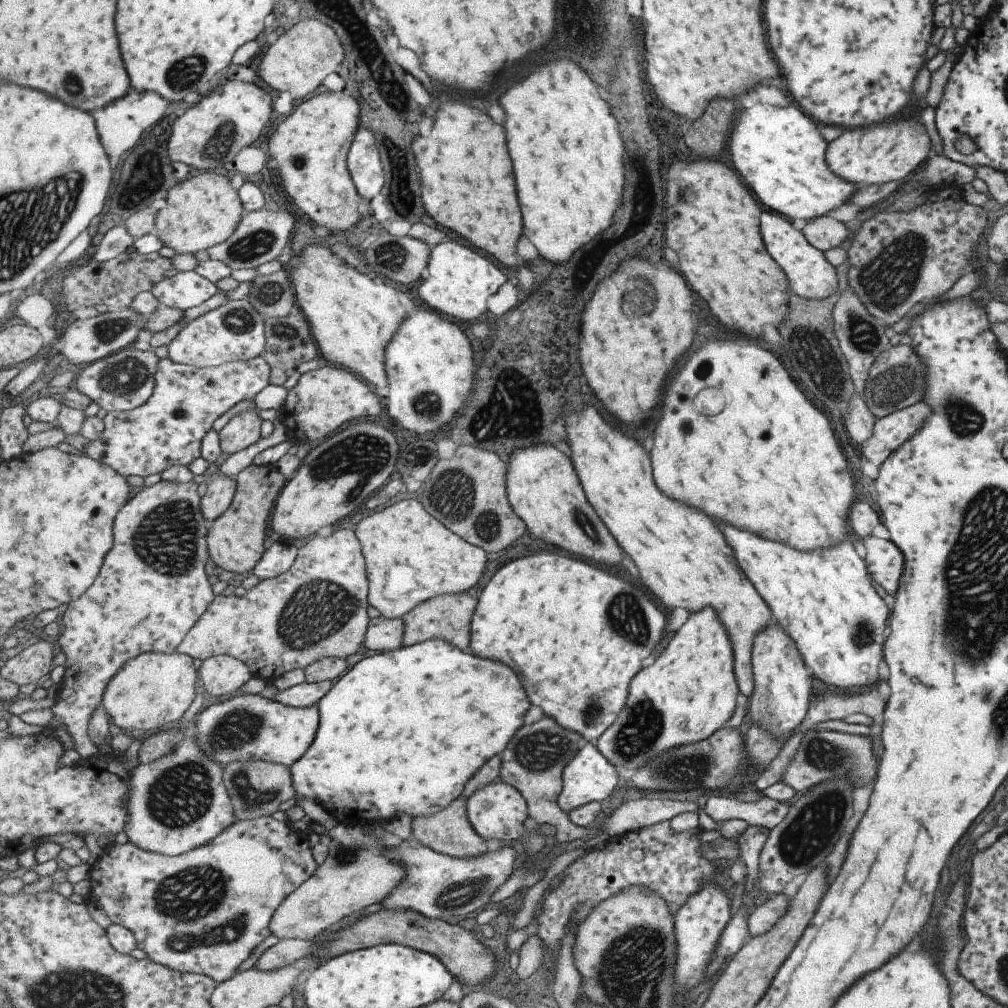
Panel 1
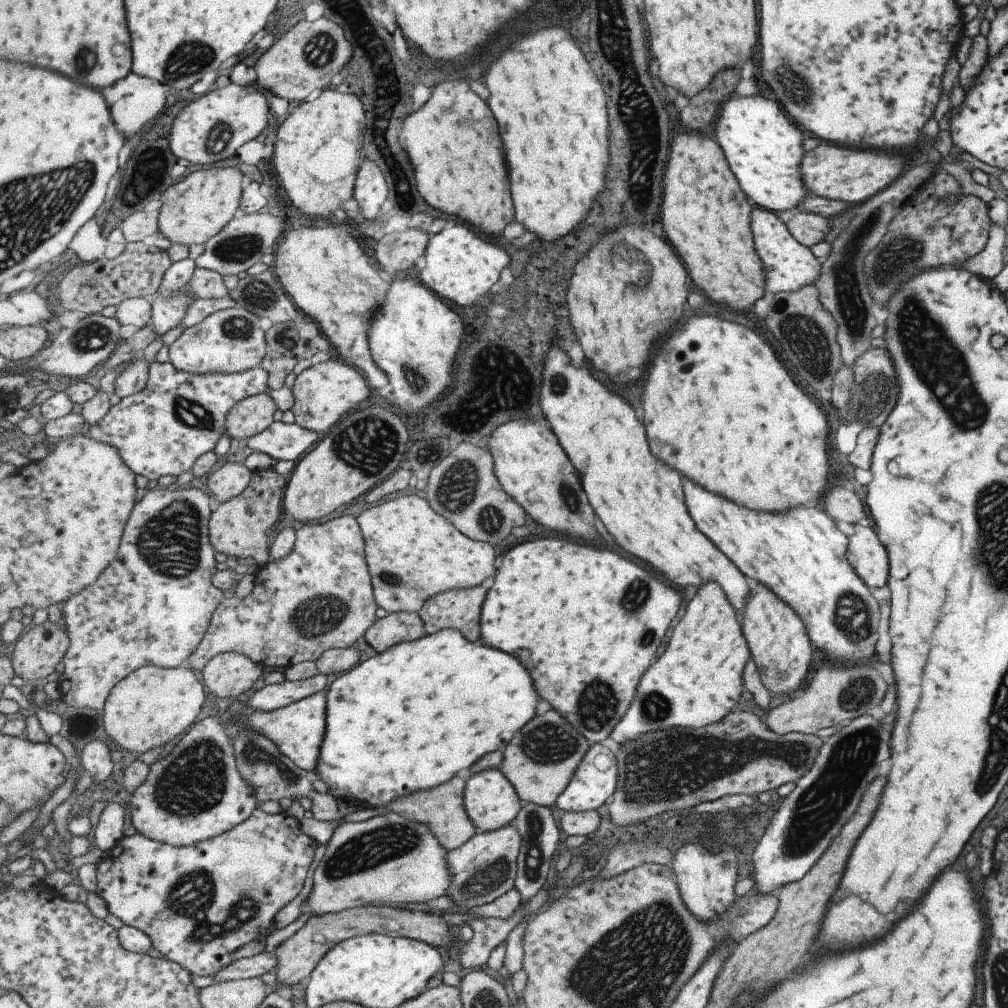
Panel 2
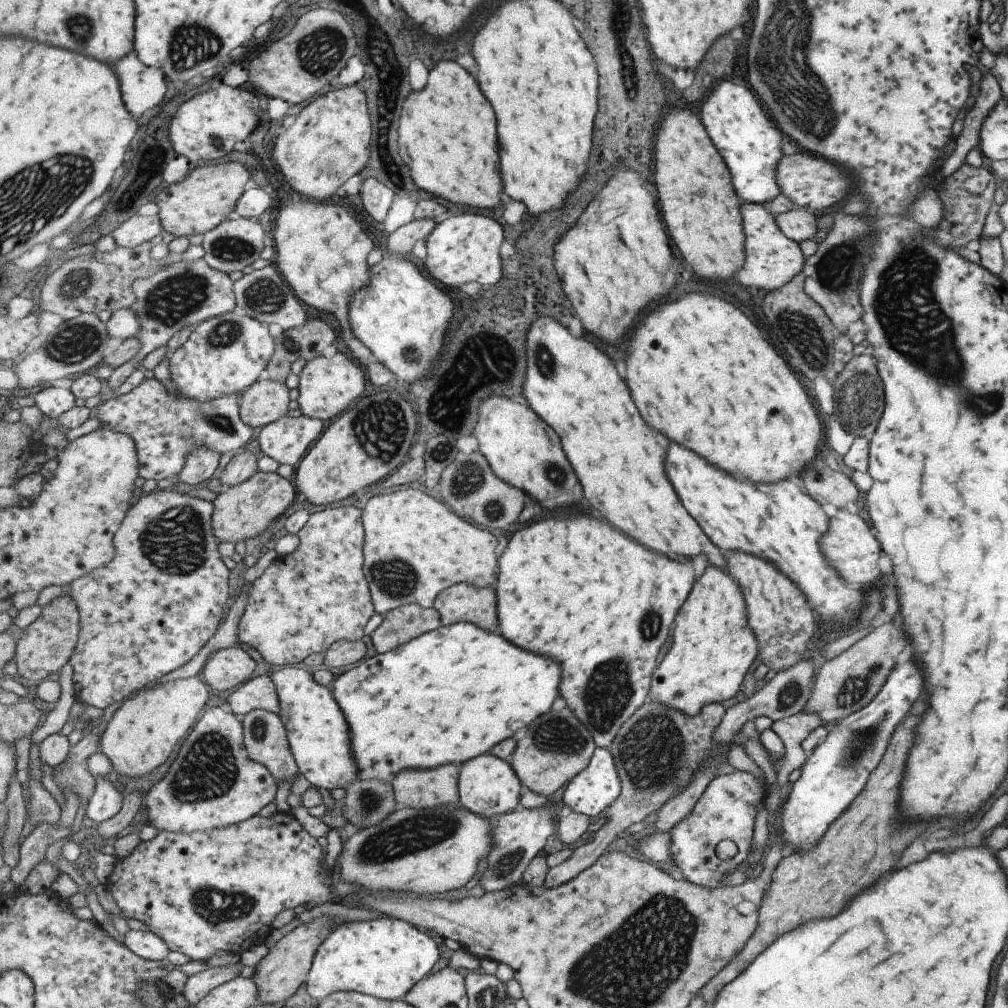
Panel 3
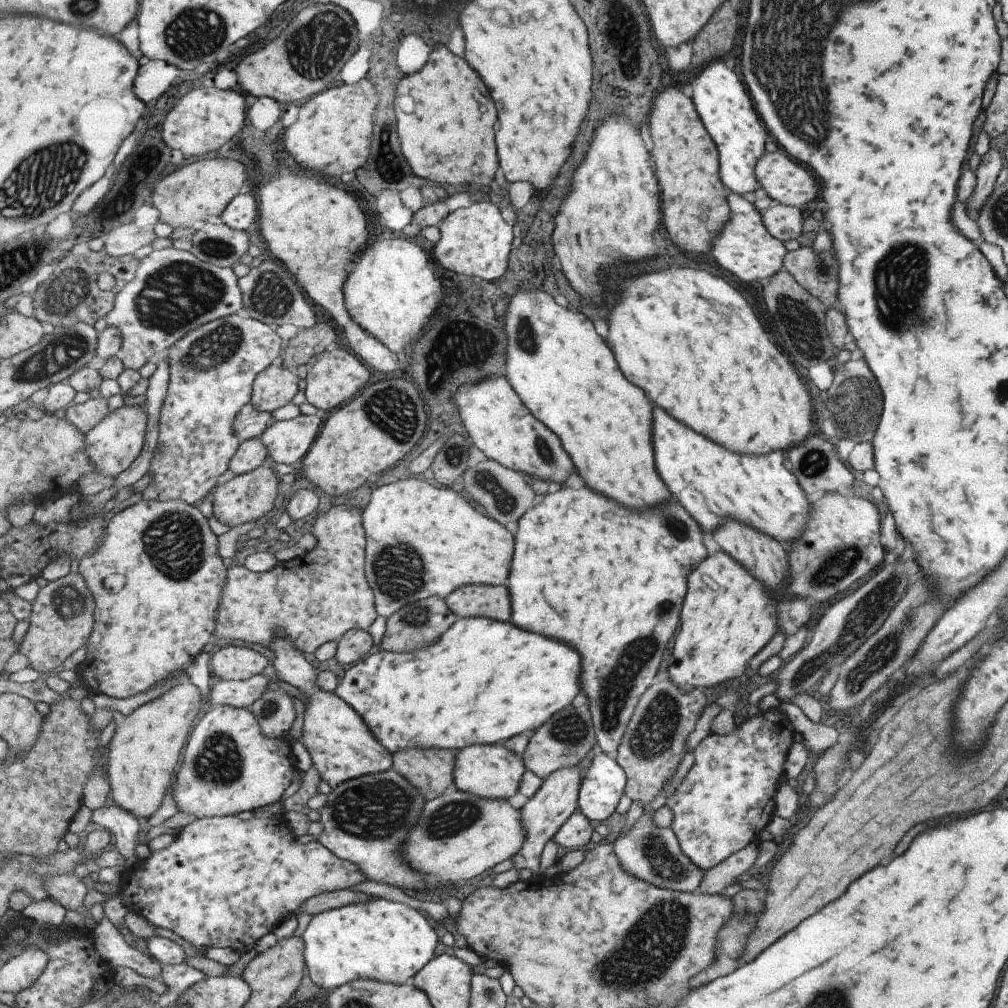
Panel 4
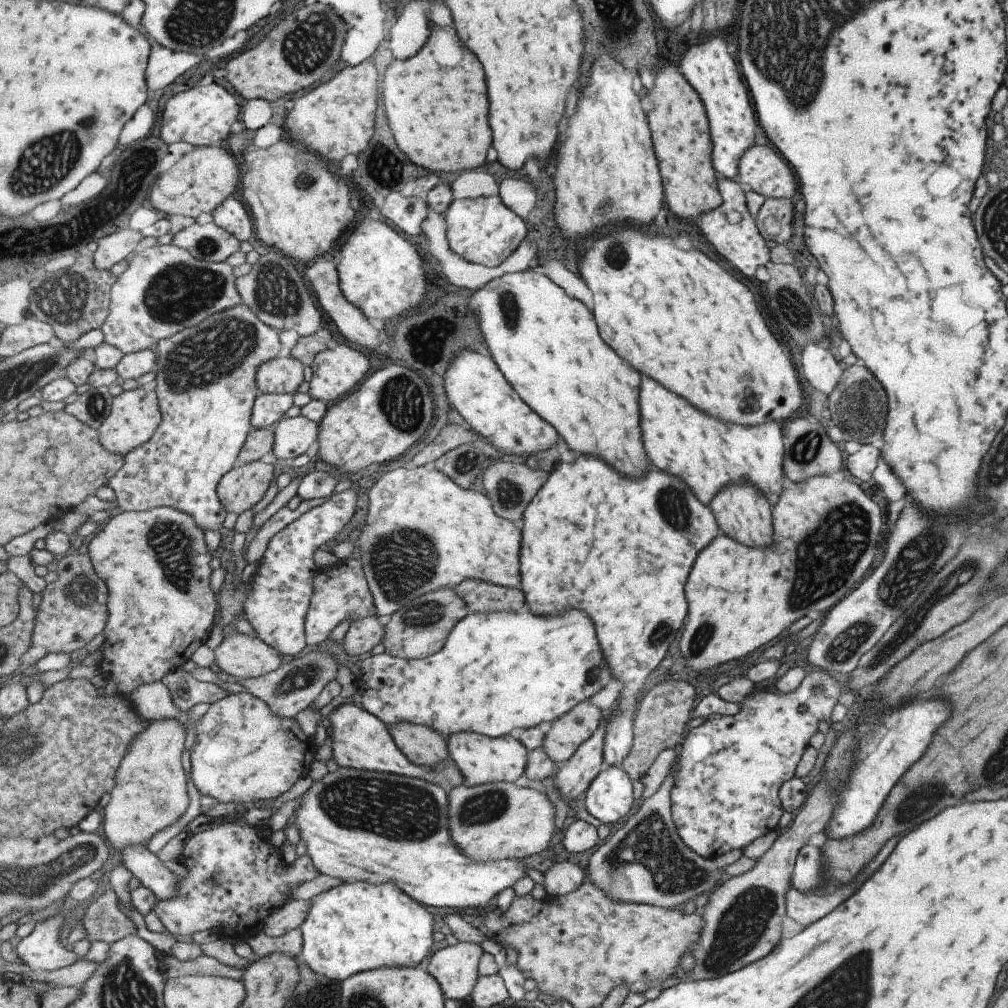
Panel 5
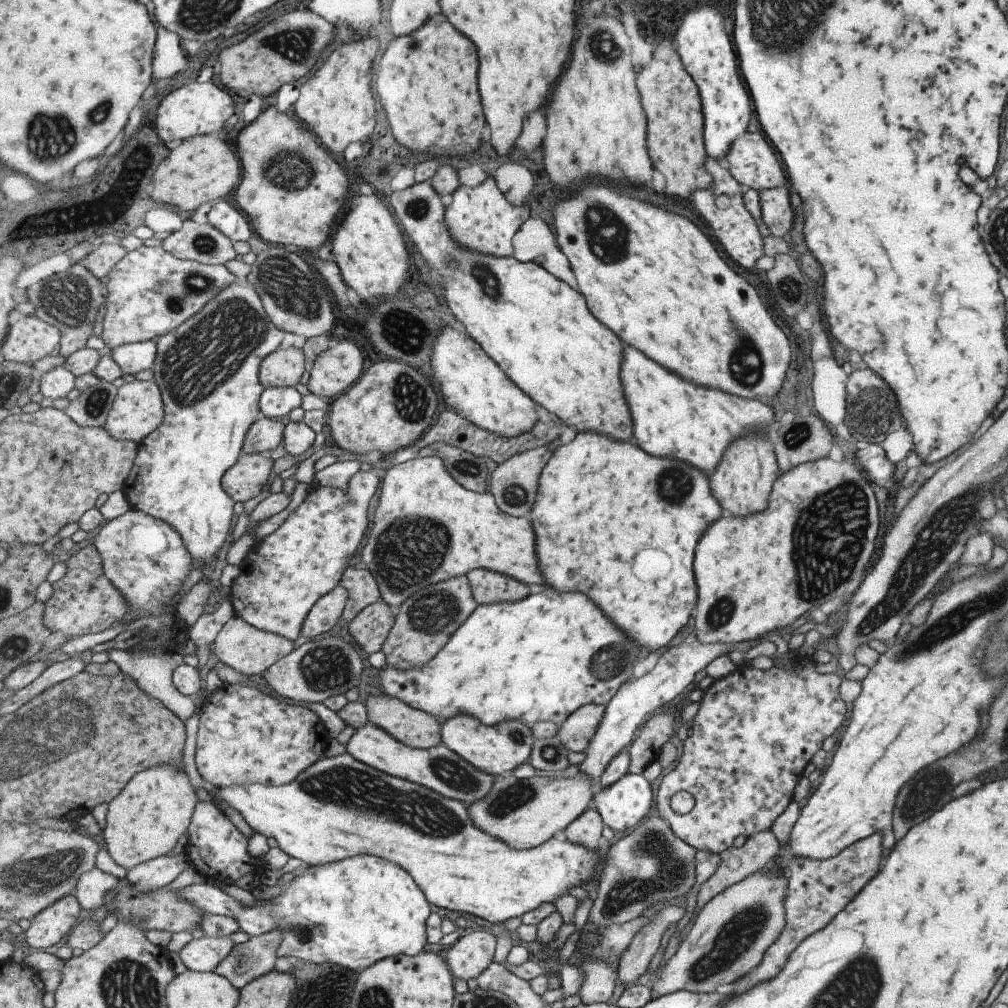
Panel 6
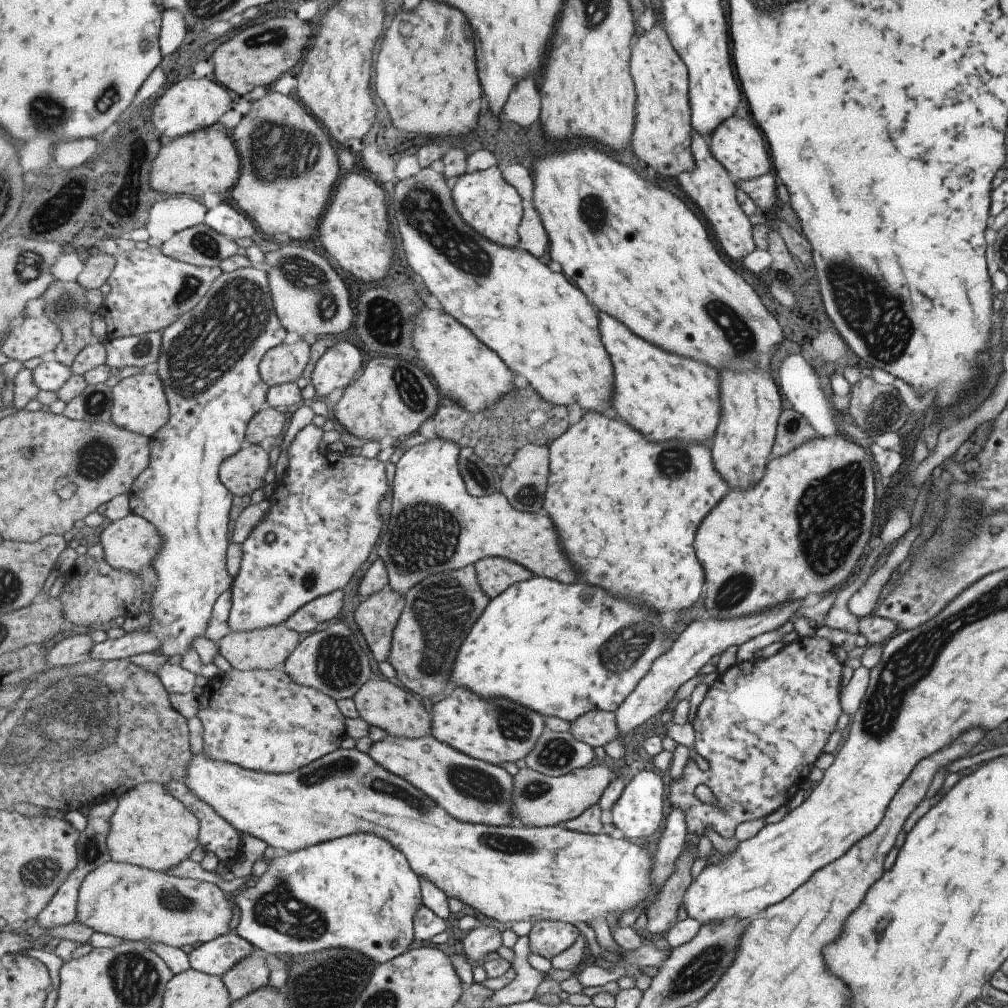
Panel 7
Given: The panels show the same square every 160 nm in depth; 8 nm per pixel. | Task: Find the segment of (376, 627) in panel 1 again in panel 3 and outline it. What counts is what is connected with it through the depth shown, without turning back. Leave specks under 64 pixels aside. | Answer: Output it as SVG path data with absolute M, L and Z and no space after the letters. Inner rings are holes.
M405 605L383 616L383 622L371 634L377 653L399 648L418 636L442 626L440 612L433 606Z

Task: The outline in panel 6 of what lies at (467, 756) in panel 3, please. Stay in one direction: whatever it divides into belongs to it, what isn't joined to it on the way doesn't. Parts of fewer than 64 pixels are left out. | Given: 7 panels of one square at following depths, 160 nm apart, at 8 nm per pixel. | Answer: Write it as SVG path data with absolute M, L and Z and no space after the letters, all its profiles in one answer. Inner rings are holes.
M542 587L540 592L532 593L527 598L518 602L501 602L496 604L481 605L469 616L469 620L457 630L457 634L449 640L449 644L440 652L440 655L435 656L435 659L421 668L411 668L411 670L399 670L393 666L385 665L379 670L380 688L385 696L393 696L403 700L405 704L413 706L427 712L428 714L439 716L443 721L457 716L457 714L471 714L475 718L479 718L483 724L487 726L495 726L501 724L505 720L523 720L525 724L531 726L542 722L555 722L559 727L567 722L569 716L572 716L579 710L589 704L601 704L604 707L611 702L611 698L619 692L619 688L627 682L627 678L631 676L639 656L641 656L643 648L633 642L619 626L615 626L597 606L591 598L587 598L585 594L565 594L565 592L555 592L555 590L547 590L547 587Z

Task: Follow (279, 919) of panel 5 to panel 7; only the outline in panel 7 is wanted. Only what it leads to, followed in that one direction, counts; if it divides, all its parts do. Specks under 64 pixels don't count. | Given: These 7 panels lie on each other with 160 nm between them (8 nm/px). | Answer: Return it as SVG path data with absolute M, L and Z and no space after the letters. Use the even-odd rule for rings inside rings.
M257 950L224 974L232 1000L236 1001L269 984L269 966L263 950Z

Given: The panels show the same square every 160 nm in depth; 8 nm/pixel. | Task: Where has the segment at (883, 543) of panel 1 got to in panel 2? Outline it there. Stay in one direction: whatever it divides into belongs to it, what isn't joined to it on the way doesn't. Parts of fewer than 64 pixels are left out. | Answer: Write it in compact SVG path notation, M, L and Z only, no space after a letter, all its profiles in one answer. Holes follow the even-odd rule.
M853 525L846 557L857 576L873 588L885 586L888 579L888 552L869 527Z

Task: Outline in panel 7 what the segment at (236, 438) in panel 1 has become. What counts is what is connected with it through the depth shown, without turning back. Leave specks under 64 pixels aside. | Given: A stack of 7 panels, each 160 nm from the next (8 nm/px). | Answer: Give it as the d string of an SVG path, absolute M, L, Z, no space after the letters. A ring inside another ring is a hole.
M302 338L292 344L280 344L264 356L260 373L270 387L295 383L304 376L311 357L312 346Z

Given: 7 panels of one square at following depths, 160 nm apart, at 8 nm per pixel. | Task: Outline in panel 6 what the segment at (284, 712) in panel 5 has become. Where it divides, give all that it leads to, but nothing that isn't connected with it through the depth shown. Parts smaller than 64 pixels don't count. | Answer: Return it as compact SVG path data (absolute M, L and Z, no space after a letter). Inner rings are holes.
M325 636L311 640L291 652L264 674L267 685L279 697L296 703L322 703L335 695L345 695L351 688L358 688L363 674L363 658L359 652L338 636Z

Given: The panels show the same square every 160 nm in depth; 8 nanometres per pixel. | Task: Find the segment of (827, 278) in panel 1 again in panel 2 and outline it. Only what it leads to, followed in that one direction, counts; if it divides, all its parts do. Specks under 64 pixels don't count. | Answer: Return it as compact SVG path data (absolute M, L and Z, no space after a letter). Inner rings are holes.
M754 208L750 212L750 229L754 249L764 268L764 290L772 293L790 293L815 283L820 278L820 264L809 247L799 244L789 234L786 224L773 211Z

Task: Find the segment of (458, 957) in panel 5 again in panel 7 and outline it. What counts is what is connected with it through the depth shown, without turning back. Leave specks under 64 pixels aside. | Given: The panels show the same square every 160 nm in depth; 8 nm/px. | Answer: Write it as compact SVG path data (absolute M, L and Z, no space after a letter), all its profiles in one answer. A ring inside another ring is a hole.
M475 926L462 940L462 948L467 960L479 962L485 956L501 948L501 930L495 926Z

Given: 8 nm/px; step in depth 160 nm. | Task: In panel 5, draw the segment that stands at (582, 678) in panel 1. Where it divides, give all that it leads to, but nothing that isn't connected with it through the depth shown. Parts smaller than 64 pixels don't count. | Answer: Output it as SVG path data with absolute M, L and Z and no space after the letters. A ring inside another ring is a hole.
M581 456L573 466L571 464L561 464L555 466L550 473L550 477L545 486L540 490L540 494L532 500L528 506L528 510L524 512L525 516L525 538L521 549L521 590L525 593L529 608L539 614L539 616L551 616L551 614L559 614L571 608L579 608L585 610L591 620L597 624L597 634L600 640L605 660L608 662L612 678L619 680L622 684L620 688L620 696L618 705L614 708L615 715L606 726L605 746L604 746L604 762L606 766L621 765L623 760L628 758L628 754L632 751L634 745L634 732L637 712L637 704L639 704L639 696L643 692L643 688L647 686L647 678L653 674L653 670L663 662L667 650L671 648L671 644L675 642L675 638L681 632L681 624L685 624L685 613L687 604L685 604L685 596L683 596L683 582L689 574L691 564L695 560L700 550L703 550L713 539L719 534L716 525L716 519L712 515L712 511L708 506L702 505L700 501L693 496L690 488L683 484L682 480L663 474L659 470L653 470L645 480L633 482L625 476L621 476L617 470L613 470L609 464L605 464L603 460L591 458L591 456Z

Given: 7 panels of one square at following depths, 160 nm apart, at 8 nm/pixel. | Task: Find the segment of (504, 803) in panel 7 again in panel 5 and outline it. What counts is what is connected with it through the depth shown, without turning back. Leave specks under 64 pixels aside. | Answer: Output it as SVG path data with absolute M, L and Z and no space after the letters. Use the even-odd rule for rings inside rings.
M341 703L336 709L332 710L328 720L330 731L327 732L327 736L332 738L332 756L339 767L419 777L434 783L447 782L448 780L455 786L465 785L462 772L451 759L433 768L416 765L396 744L390 728L365 707L359 708L355 704Z

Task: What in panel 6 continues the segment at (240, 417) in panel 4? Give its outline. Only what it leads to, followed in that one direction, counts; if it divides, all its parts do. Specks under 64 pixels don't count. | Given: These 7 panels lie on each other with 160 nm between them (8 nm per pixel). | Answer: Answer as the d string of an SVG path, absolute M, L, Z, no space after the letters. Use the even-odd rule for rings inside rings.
M276 387L266 390L260 401L263 417L287 420L293 410L301 408L303 396L293 387Z

